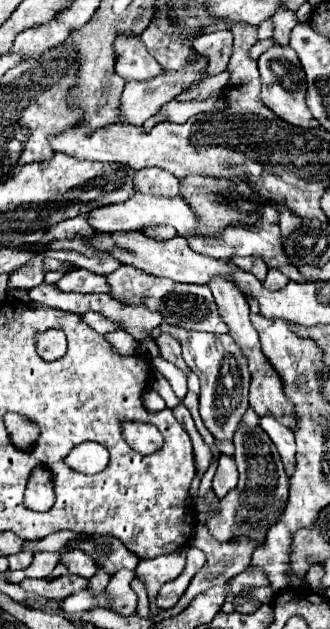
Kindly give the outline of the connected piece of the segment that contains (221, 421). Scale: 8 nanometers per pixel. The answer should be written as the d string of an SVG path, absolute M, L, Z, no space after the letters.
M166 322L160 324L162 332L172 334L180 340L184 360L194 374L198 374L202 390L200 390L200 416L206 428L218 440L232 440L242 414L248 408L248 386L250 386L250 370L248 360L240 352L240 346L228 334L208 334L208 332L192 332L184 328L170 326Z

